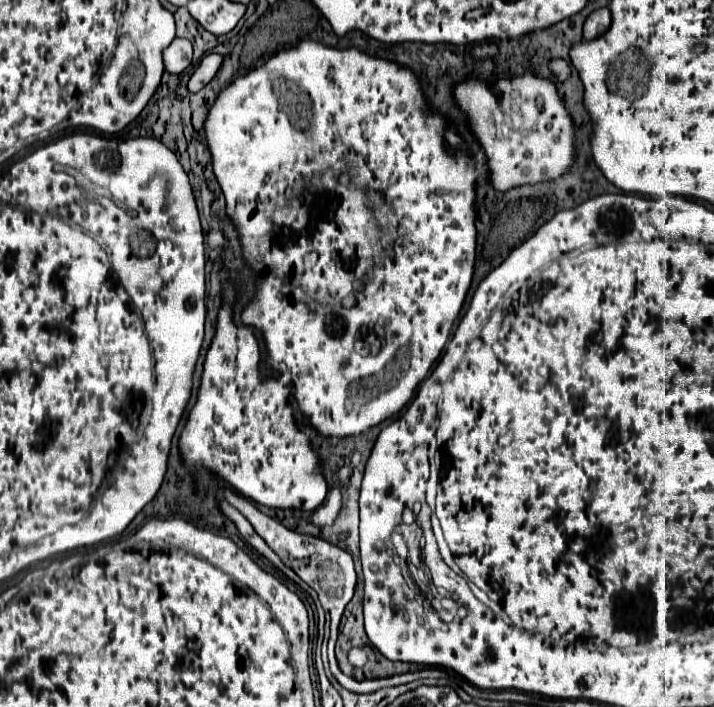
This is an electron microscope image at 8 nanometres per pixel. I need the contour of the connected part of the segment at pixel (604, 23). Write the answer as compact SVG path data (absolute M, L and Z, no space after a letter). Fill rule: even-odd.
M608 7L592 11L584 23L584 39L594 39L594 37L606 33L610 23L612 23L612 15L610 15Z

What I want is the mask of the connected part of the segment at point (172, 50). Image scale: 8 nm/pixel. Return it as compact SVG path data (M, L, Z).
M174 39L164 53L164 65L170 73L182 73L192 63L192 43L186 39Z

